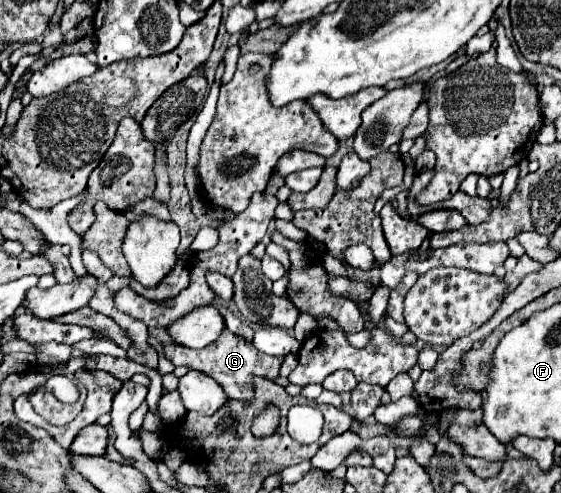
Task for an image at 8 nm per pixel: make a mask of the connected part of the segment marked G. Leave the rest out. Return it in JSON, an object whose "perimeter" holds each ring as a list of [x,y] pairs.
{"perimeter":[[[222,331],[218,341],[210,343],[204,349],[188,349],[182,345],[174,345],[174,343],[166,343],[164,345],[164,355],[168,361],[172,361],[174,367],[188,367],[188,369],[196,369],[202,371],[206,375],[210,375],[212,379],[216,379],[224,389],[226,395],[230,399],[236,401],[252,401],[254,397],[254,377],[266,377],[266,379],[276,379],[280,365],[282,365],[282,357],[270,357],[266,353],[258,353],[258,349],[254,349],[254,345],[250,341],[244,341],[242,337],[230,333],[230,331]]]}

